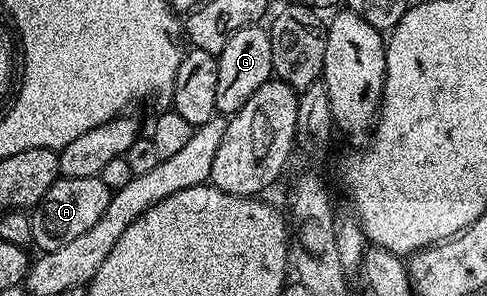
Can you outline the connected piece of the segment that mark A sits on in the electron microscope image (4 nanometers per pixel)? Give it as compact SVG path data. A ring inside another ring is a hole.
M99 176L94 178L57 178L56 183L42 196L42 200L31 211L32 241L37 251L53 250L70 244L82 232L88 231L93 224L98 224L106 204L110 204L113 191L102 184Z

